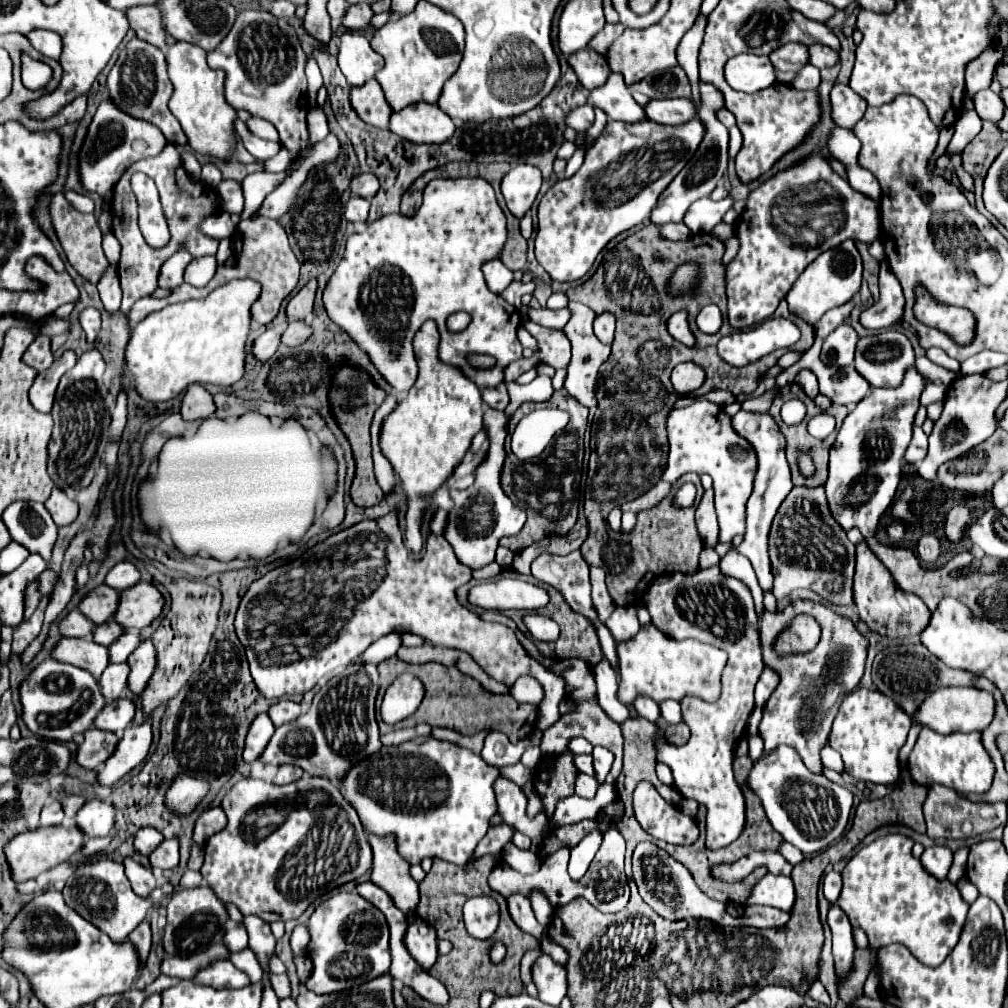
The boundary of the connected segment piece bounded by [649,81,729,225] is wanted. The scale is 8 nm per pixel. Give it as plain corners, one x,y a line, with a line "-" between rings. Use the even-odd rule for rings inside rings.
699,81
699,93
703,97
701,105
699,105
699,117
703,117
703,123
707,127
707,135
703,137
703,143
699,145
699,151
695,153
695,157
691,157
691,163
687,163
687,167
683,167
683,171
669,183
669,187
659,195
659,201
655,205
655,211
651,211
649,221
655,225
663,225
663,223
679,223
683,219
683,213
689,209
689,205
695,199
707,197
717,181
723,177
725,169
727,169
727,143
729,143
729,131
727,127
723,127
717,119
717,109
721,107
721,99
723,93
705,81

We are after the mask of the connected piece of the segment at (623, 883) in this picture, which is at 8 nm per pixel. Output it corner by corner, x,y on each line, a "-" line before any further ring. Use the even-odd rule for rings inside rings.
611,817
611,827
603,835
603,845
597,851
595,859
591,861
589,871
583,875
579,883
583,883
581,897
585,897
591,905
595,905
603,913
615,913
623,909
629,901
629,887
627,887
627,877
623,871
623,857
625,857
625,839
617,829
619,817

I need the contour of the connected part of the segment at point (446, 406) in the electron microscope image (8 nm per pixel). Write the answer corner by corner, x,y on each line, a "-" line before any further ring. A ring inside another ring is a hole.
425,321
413,337
413,351
419,365
419,377
409,389
407,397
397,403
397,407
383,419
381,425
381,453
389,459
393,469
399,473
403,489
409,497
405,540
413,551
421,551
421,517
427,507
423,497
437,491
453,467
467,453
471,439
481,431
483,411
479,387
465,377
459,367
445,365
437,359
440,335
435,321

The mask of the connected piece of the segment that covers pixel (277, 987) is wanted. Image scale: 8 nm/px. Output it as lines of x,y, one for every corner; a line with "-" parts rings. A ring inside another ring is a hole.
271,973
271,975
269,975
269,981
271,981
273,991
277,993
277,997
279,997
279,999
283,999
283,997
289,997
289,995
291,995
287,975
275,975
275,973

